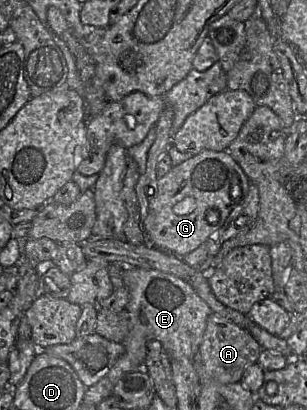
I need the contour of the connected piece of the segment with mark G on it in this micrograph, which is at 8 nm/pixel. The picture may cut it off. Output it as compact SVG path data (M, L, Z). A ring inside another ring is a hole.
M204 150L173 166L163 177L157 179L156 185L156 193L149 200L149 212L142 224L147 242L183 259L216 234L233 208L246 197L250 180L227 151ZM212 209L219 212L219 221L215 223L206 219L207 212Z

